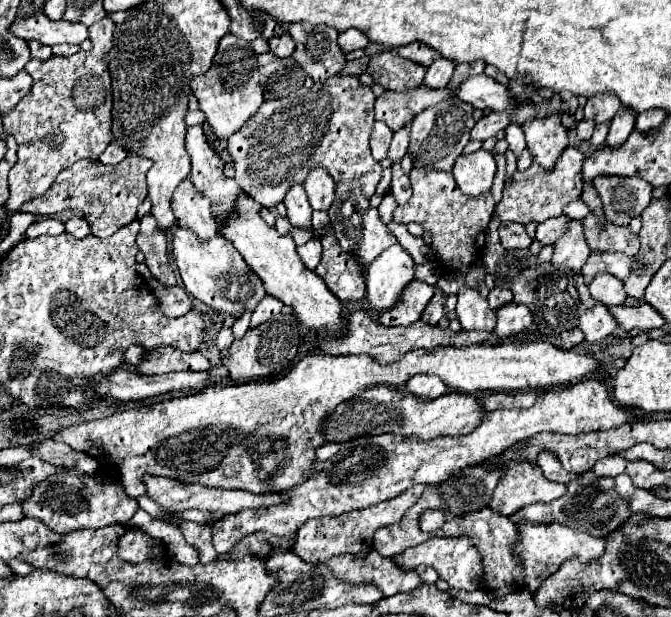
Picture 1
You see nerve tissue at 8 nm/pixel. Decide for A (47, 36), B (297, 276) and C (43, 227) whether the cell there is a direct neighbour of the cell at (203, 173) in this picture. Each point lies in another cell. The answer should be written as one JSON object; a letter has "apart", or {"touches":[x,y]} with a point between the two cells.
{"A":"apart","B":{"touches":[237,211]},"C":"apart"}

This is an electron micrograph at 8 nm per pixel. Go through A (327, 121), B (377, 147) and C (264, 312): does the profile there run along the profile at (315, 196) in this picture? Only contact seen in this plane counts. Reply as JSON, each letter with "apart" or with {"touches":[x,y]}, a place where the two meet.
{"A":{"touches":[324,170]},"B":"apart","C":"apart"}

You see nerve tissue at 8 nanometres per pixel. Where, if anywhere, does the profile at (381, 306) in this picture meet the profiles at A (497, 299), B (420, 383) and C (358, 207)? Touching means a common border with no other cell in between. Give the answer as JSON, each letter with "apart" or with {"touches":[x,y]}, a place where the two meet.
{"A":"apart","B":"apart","C":{"touches":[379,255]}}

